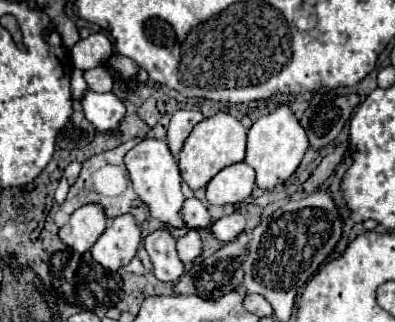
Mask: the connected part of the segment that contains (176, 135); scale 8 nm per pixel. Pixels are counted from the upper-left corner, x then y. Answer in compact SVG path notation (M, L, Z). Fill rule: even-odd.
M181 109L181 111L173 113L171 123L169 123L169 131L167 131L167 145L169 145L169 151L175 159L179 157L179 151L183 149L183 143L189 137L191 129L203 119L205 117L195 109Z

